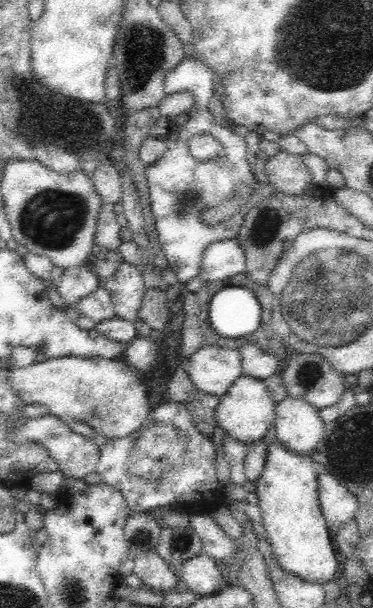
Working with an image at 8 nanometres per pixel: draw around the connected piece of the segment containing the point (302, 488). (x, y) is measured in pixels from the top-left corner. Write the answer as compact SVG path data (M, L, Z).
M272 442L261 476L254 482L266 540L277 565L285 573L317 585L333 581L339 562L331 543L327 521L320 507L318 470L306 454L289 452Z

